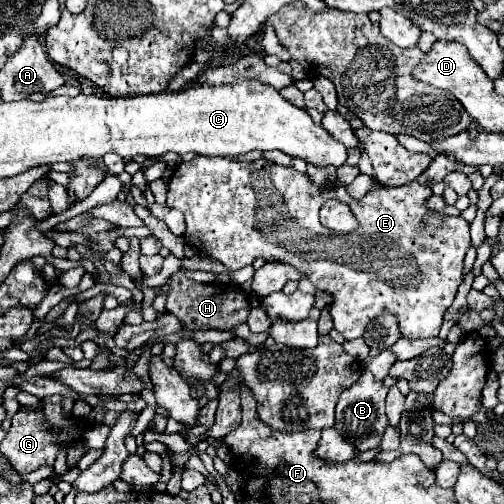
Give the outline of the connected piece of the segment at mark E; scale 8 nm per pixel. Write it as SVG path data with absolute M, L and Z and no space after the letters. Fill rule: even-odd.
M194 156L190 162L182 162L174 170L174 176L168 184L166 204L182 210L186 216L184 240L206 256L220 260L228 270L244 268L258 256L262 256L266 262L280 260L286 264L296 264L296 268L304 268L318 290L332 294L334 328L346 340L360 338L368 322L384 308L396 312L400 330L406 338L417 339L438 336L444 314L454 302L456 290L462 284L464 256L470 248L468 222L462 216L440 218L436 212L424 206L428 196L432 196L430 186L420 186L418 182L408 182L406 186L396 188L374 182L362 200L352 200L346 192L346 186L318 190L306 174L300 174L294 168L280 168L268 160L242 162L234 158ZM330 198L350 206L360 224L356 232L338 234L320 224L320 206Z

